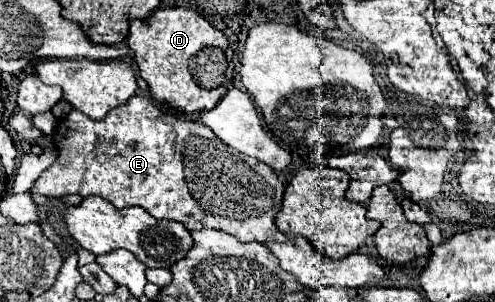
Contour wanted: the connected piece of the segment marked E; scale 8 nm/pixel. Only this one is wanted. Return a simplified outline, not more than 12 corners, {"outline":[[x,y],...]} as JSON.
{"outline":[[131,96],[71,110],[31,194],[143,206],[189,232],[287,242],[271,206],[215,218],[183,182],[179,118]]}

